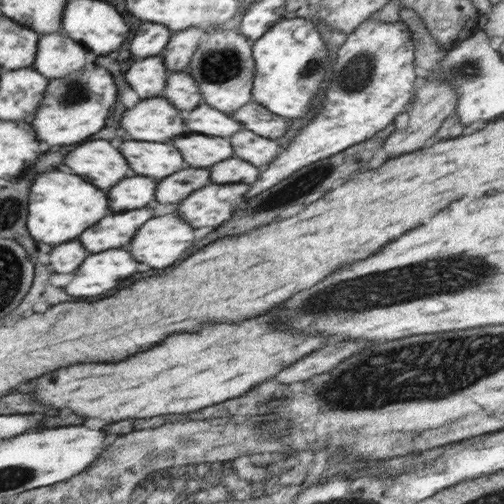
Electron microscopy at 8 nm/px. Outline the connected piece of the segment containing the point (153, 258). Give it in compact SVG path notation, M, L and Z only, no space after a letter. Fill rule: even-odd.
M166 214L162 218L152 218L146 222L146 226L142 226L142 230L138 230L138 236L134 236L130 250L134 250L134 258L138 258L138 262L148 264L152 268L166 268L174 262L178 262L182 258L182 252L186 252L192 246L192 226L190 224L182 224L178 214Z

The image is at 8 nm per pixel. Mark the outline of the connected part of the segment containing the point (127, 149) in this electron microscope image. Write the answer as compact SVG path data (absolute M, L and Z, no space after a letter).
M128 140L120 146L130 168L140 176L166 178L184 168L184 160L176 146L162 142Z

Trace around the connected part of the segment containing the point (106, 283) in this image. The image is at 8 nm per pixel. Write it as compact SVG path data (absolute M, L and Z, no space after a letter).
M118 248L90 254L86 266L82 266L82 274L74 274L66 292L72 296L104 296L136 272L138 262L126 250Z

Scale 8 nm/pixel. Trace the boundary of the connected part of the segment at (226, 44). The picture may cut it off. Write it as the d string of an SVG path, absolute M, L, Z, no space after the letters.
M234 30L207 31L206 38L197 44L198 50L190 61L189 68L192 77L203 94L204 102L218 111L232 113L242 110L252 98L252 80L254 76L253 42Z

